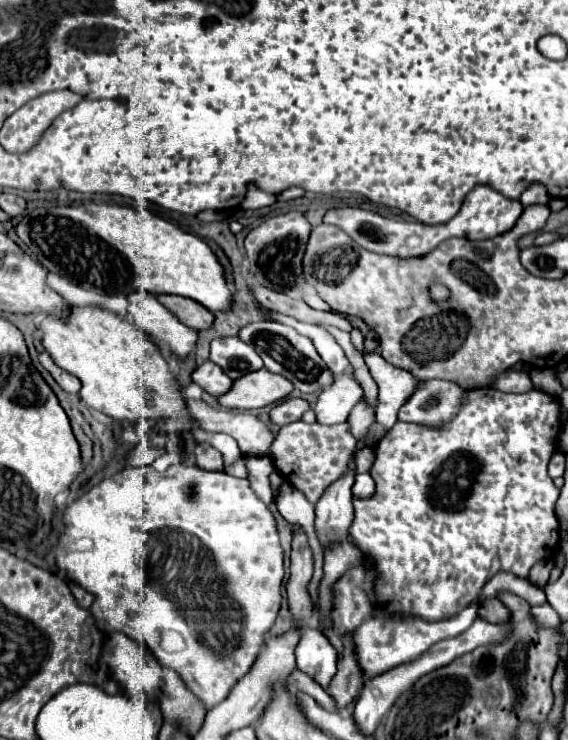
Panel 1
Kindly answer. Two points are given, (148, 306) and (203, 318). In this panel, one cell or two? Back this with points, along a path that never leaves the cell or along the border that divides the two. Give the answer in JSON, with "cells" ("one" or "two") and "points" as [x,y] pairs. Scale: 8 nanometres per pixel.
{"cells":"two","points":[[156,295],[157,300],[169,312],[172,312],[181,324],[198,331]]}

